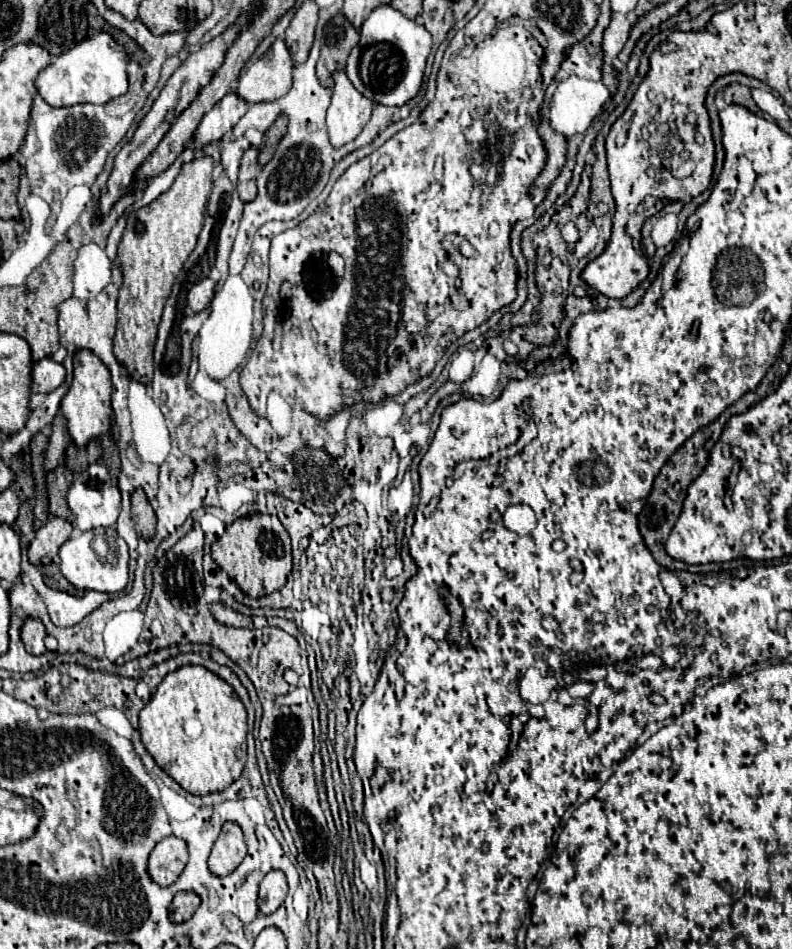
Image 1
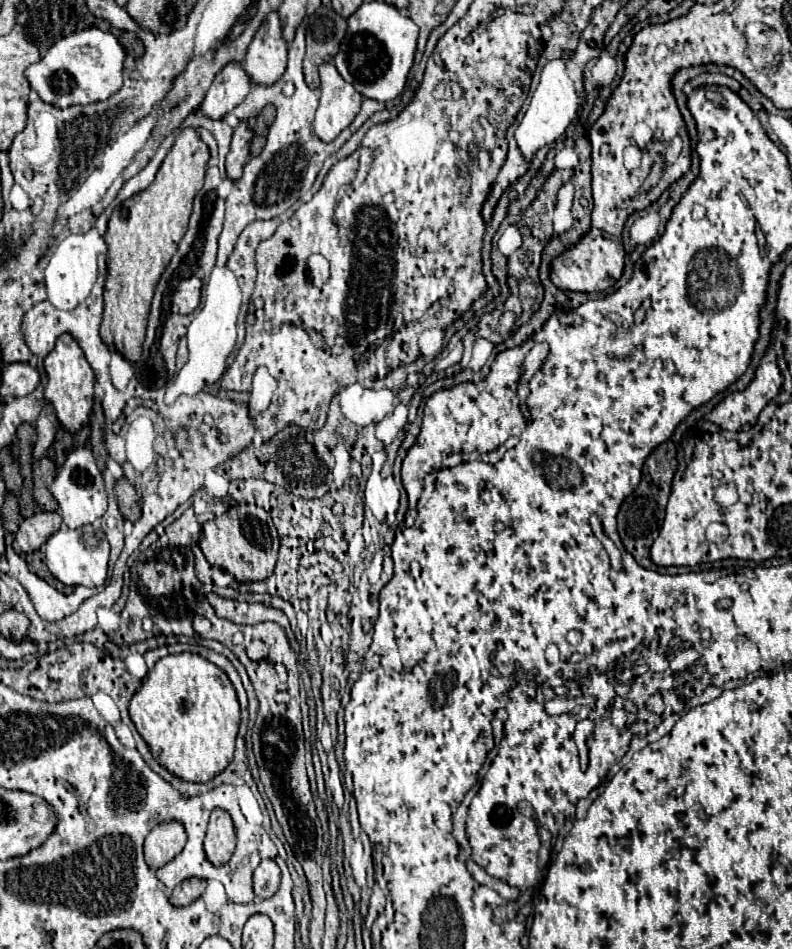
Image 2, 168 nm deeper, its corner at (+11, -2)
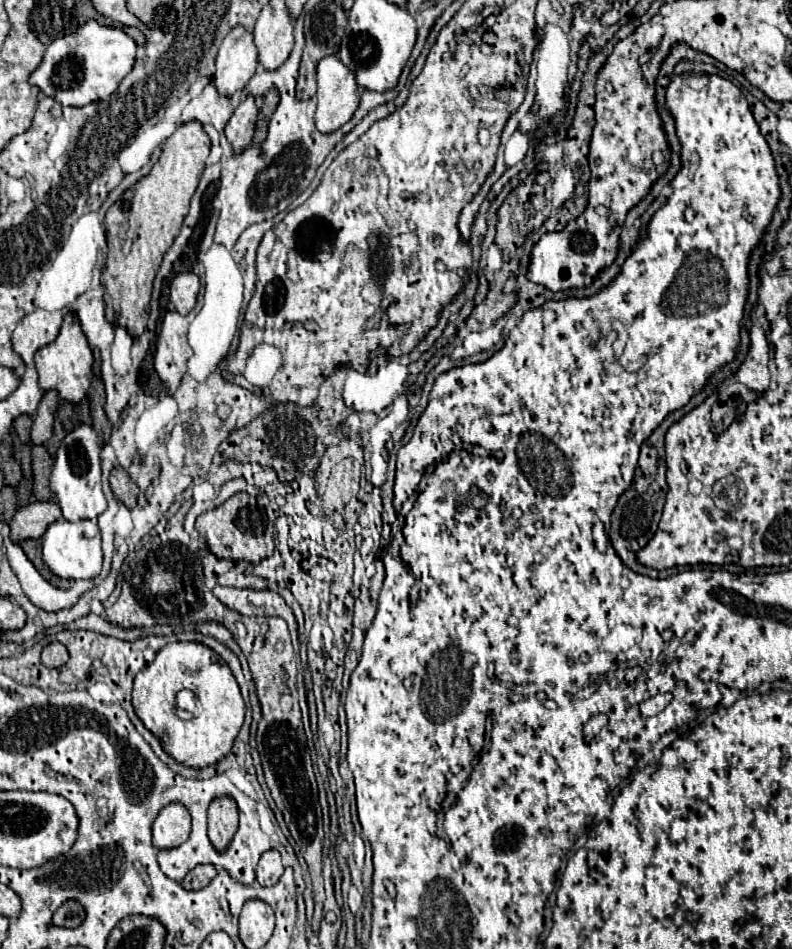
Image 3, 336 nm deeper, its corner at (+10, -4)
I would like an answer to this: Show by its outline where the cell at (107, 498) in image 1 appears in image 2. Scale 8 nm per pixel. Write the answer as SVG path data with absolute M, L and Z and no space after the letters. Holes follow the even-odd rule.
M88 445L76 447L68 453L66 463L60 467L60 471L56 473L56 477L50 485L50 493L58 501L62 521L70 529L94 523L96 519L100 519L106 513L106 491L104 491L102 473L100 473L100 469L96 465L96 459L94 459Z

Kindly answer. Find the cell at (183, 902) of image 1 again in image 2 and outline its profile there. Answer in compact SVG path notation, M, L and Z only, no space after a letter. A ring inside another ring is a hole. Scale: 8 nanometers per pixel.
M192 877L192 879L184 879L170 895L170 901L172 905L190 905L192 901L196 901L206 889L206 881L204 879L198 879L198 877Z

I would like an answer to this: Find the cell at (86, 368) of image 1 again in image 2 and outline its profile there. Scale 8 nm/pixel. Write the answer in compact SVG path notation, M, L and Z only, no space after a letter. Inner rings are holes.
M64 333L58 337L54 349L46 355L44 359L44 369L48 375L48 383L44 389L44 397L46 401L50 401L56 409L56 415L60 419L60 423L68 429L68 431L78 431L90 415L92 409L92 399L94 399L94 371L90 367L90 363L84 357L84 351L80 349L80 345L76 343L76 339L70 333Z

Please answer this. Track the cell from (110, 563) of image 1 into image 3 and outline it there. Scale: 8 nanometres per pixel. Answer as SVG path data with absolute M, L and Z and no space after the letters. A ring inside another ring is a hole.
M55 521L41 539L43 561L47 567L61 579L95 579L101 573L103 551L101 551L101 533L93 521Z

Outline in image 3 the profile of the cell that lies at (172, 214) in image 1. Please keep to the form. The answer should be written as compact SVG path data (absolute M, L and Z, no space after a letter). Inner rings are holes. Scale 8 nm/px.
M189 121L177 127L167 139L161 159L153 165L151 173L139 179L105 215L107 235L107 265L103 271L105 281L105 317L115 327L125 327L135 339L147 327L147 313L151 301L153 279L159 271L165 251L173 245L181 223L189 213L189 201L205 171L211 141L199 121Z

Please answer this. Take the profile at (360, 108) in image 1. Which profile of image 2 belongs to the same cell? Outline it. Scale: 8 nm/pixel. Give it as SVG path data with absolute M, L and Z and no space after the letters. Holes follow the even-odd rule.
M334 63L318 67L320 86L312 91L319 93L318 111L314 119L314 133L322 141L334 141L342 129L346 129L362 105L362 95L346 83L336 71Z

